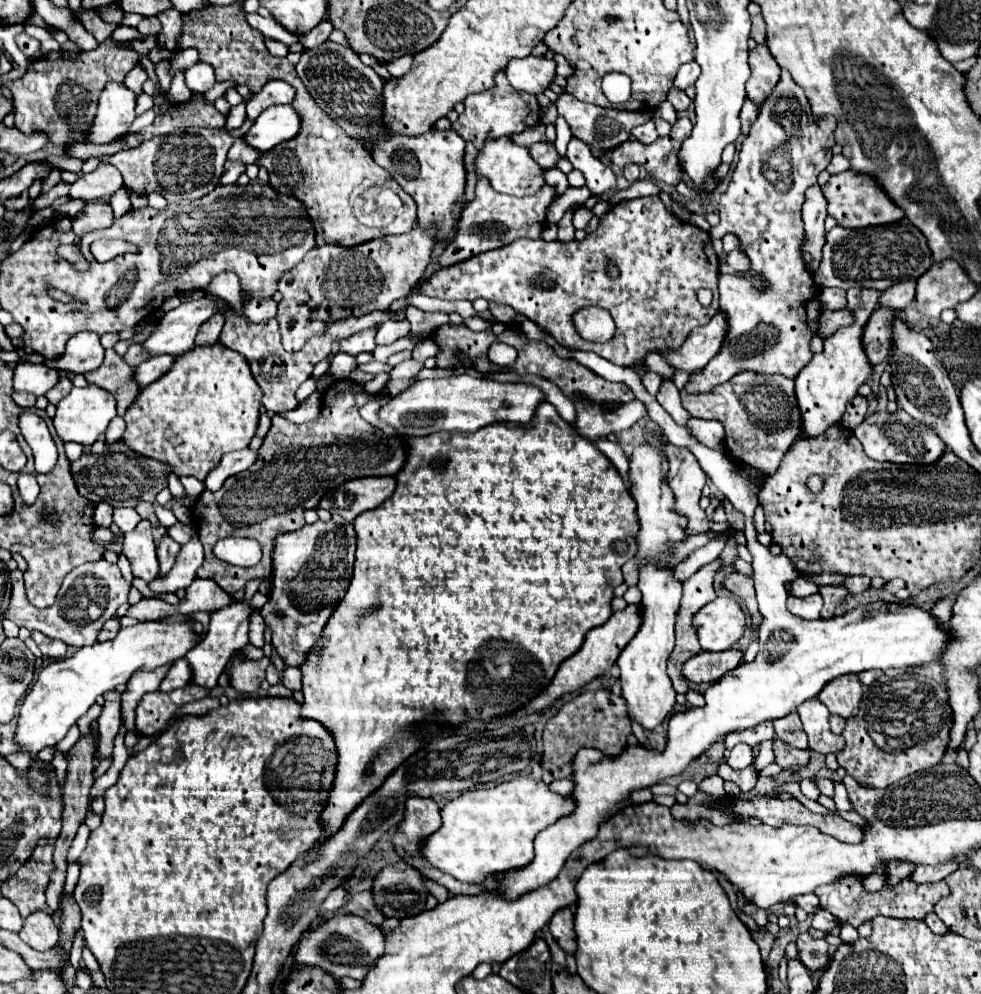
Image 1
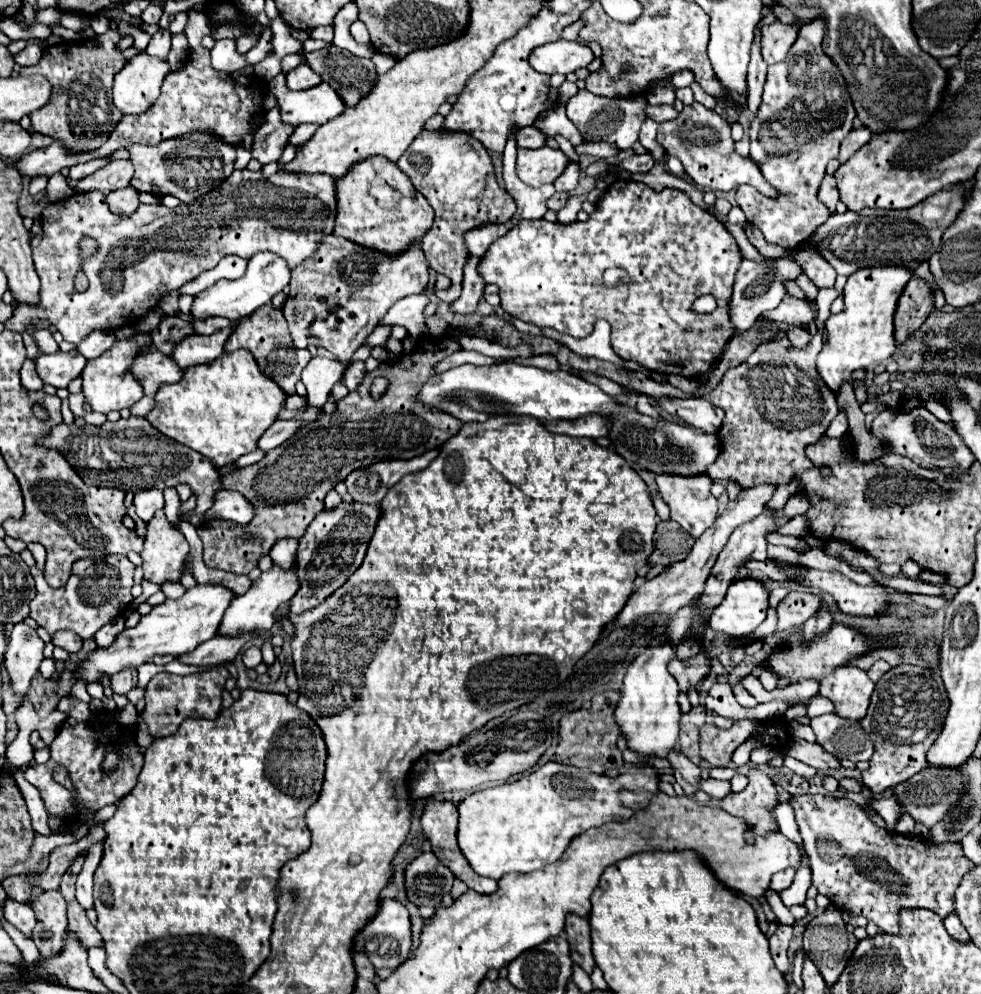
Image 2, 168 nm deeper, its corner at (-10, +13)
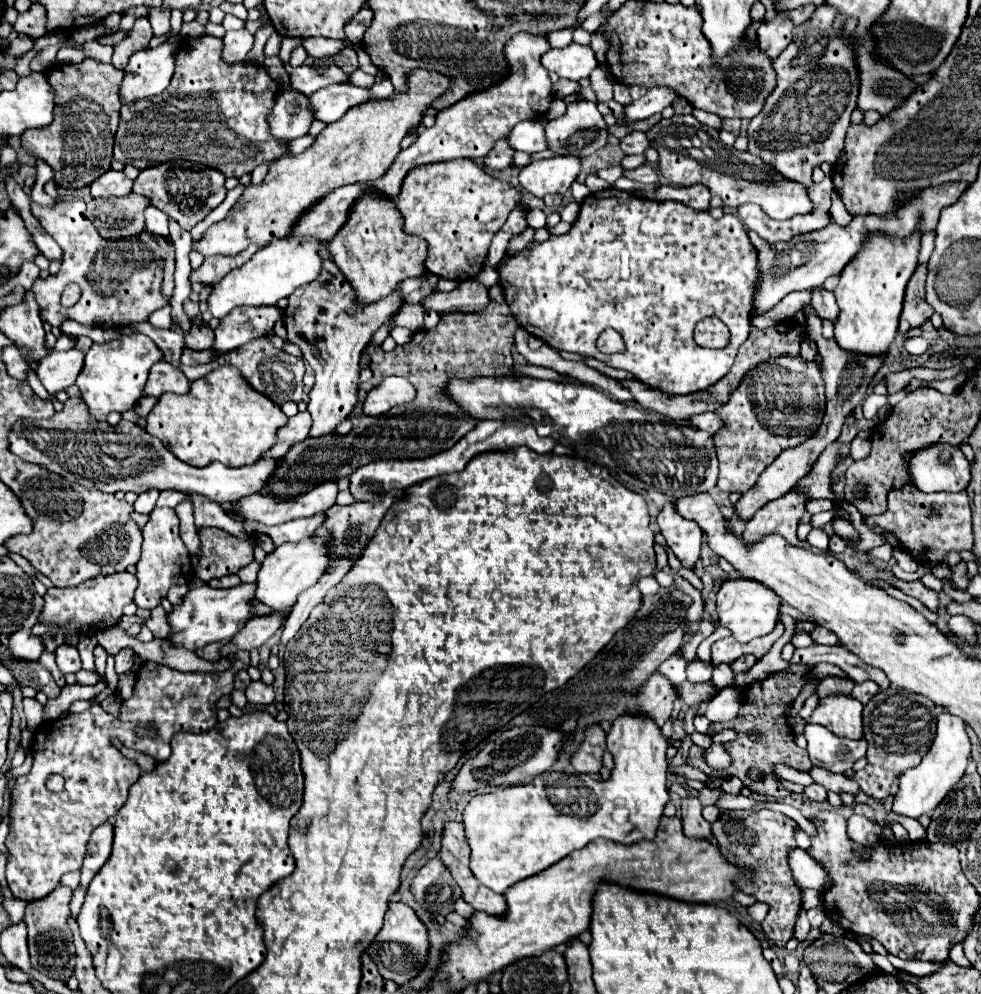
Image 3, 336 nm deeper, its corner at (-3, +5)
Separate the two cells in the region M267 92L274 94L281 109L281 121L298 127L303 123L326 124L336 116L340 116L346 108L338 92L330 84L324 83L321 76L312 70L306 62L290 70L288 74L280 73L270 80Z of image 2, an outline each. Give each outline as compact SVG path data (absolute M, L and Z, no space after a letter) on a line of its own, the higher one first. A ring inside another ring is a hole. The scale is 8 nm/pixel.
M306 62L290 70L286 75L288 77L288 86L294 88L295 91L307 90L323 82L321 76L314 72Z
M280 73L267 83L267 92L278 100L281 121L293 127L303 123L326 124L346 108L338 92L324 82L307 90L295 91L288 86L287 75Z

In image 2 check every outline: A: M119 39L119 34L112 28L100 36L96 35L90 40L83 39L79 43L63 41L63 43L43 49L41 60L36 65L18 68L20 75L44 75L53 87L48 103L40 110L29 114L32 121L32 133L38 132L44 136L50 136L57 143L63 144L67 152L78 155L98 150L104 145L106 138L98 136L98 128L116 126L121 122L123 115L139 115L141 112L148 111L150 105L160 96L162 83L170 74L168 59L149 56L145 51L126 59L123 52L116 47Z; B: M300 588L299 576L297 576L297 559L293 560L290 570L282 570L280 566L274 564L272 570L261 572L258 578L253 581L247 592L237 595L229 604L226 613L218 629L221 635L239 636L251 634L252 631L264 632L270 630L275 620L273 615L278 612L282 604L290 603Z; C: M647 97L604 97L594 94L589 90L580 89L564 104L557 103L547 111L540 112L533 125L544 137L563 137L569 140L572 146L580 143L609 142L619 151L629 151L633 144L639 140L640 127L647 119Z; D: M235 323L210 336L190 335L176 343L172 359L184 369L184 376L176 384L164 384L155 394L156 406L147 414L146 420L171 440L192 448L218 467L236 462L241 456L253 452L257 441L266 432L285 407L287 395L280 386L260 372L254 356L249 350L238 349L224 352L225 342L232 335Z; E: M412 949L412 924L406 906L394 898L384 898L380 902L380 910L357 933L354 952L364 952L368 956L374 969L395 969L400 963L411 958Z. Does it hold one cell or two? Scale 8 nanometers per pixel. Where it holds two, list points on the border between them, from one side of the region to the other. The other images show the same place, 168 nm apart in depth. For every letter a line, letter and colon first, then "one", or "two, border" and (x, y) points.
A: two, border (127, 59), (114, 75), (112, 81), (112, 103), (122, 115)
B: one
C: two, border (565, 106), (565, 115), (571, 121), (583, 141)
D: two, border (223, 352), (207, 363), (192, 365), (184, 369)
E: one

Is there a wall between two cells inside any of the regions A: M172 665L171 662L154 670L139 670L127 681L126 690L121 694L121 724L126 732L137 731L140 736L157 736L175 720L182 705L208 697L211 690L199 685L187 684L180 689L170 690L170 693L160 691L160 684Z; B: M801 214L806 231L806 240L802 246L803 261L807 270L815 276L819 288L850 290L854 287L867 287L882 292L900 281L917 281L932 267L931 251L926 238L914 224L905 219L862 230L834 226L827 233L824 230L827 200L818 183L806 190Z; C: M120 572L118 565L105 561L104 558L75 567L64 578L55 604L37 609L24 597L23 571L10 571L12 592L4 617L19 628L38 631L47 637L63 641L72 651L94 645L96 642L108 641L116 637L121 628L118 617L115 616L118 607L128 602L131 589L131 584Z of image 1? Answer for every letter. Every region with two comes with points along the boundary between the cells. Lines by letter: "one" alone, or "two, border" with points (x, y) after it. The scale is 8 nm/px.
A: two, border (158, 690), (148, 692), (138, 702), (135, 708), (135, 730)
B: two, border (827, 233), (824, 236), (821, 256), (814, 274)
C: two, border (114, 617), (112, 616), (102, 625), (101, 631), (97, 635), (98, 641)

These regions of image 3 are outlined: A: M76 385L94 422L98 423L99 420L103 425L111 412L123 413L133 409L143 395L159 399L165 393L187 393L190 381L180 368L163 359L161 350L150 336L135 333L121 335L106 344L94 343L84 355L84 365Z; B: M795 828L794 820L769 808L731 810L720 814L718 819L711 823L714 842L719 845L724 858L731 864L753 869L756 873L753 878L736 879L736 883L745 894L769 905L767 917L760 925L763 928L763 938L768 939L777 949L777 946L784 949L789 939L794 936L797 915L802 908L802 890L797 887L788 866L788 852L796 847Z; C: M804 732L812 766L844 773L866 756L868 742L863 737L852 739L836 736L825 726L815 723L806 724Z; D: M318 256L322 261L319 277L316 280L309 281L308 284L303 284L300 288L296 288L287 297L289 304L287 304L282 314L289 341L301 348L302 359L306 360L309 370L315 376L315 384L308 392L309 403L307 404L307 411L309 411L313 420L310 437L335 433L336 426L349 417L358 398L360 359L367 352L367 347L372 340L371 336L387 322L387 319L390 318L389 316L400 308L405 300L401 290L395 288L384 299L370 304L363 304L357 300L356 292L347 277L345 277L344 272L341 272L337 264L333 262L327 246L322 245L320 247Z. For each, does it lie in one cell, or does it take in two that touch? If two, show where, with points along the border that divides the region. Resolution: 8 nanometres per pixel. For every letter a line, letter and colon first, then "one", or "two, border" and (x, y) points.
A: two, border (162, 359), (149, 369), (143, 389), (144, 394)
B: one
C: one
D: one

